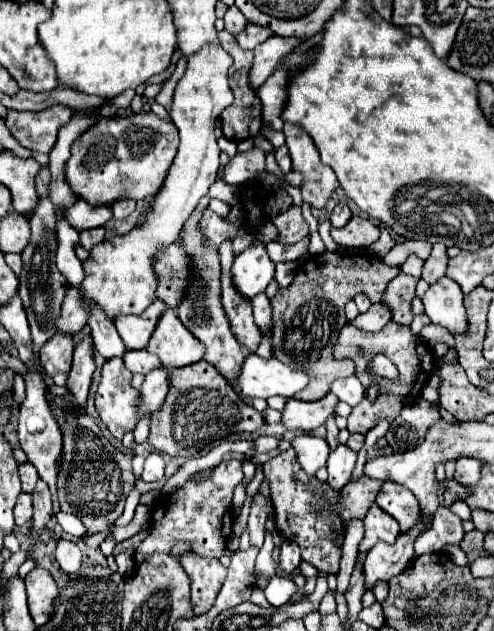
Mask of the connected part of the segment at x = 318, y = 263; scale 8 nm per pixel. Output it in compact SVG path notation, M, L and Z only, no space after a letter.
M323 252L305 260L299 266L295 280L289 288L277 290L273 304L273 354L277 360L289 364L291 368L303 370L309 376L309 384L301 390L295 398L313 402L321 400L329 394L331 384L337 378L347 378L355 374L353 360L337 360L333 356L333 348L337 344L337 336L341 328L347 324L345 320L345 304L353 300L357 294L367 294L371 302L381 302L387 284L399 274L401 270L395 266L387 266L381 258L373 254L339 254L339 252Z

